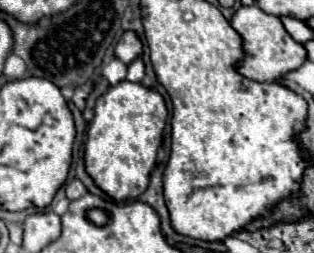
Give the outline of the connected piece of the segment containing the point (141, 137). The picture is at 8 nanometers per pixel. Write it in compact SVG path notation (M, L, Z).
M122 80L96 100L94 120L88 124L88 138L84 144L84 164L94 184L114 202L136 200L150 180L150 172L156 164L158 146L162 144L162 132L166 126L168 110L164 98L144 88Z

